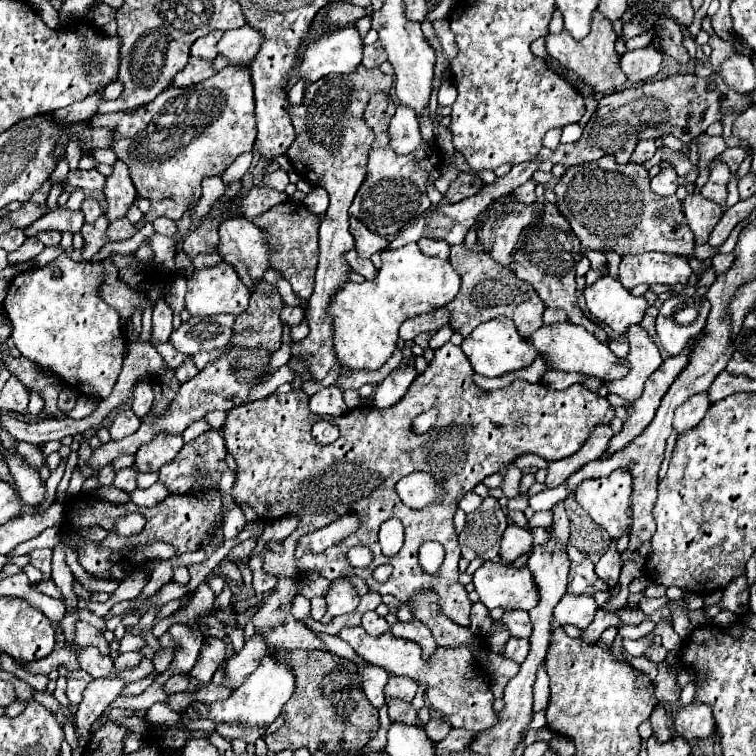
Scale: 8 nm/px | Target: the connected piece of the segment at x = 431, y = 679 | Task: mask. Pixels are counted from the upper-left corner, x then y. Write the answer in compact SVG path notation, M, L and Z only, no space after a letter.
M350 627L350 629L342 629L340 639L348 641L352 645L352 649L364 657L368 663L378 665L382 669L386 669L390 675L398 675L398 677L410 677L414 681L426 683L428 685L428 703L446 715L446 719L452 723L452 727L462 727L474 733L480 733L488 727L492 727L494 723L498 723L498 713L494 711L492 703L491 677L486 669L478 670L477 659L472 655L472 649L468 647L438 647L436 653L424 661L422 659L422 651L416 643L406 641L406 639L396 639L390 631L382 633L378 637L368 635L362 627Z

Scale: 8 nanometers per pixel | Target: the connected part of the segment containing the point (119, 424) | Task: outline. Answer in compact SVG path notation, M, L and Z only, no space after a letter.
M124 411L124 413L120 413L120 415L114 419L114 423L110 425L110 437L112 437L112 439L128 437L128 435L132 435L138 427L140 427L140 419L138 419L132 411Z

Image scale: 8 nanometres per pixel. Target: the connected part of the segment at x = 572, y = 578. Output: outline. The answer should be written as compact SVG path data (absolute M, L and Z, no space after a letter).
M570 541L566 543L566 553L572 561L568 575L568 593L594 595L596 591L606 591L606 583L594 573L594 563L588 561Z

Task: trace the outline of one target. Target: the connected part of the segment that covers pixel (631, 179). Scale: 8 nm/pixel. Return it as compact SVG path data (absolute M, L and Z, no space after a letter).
M604 155L598 161L568 167L556 183L554 193L558 197L558 209L578 235L582 249L612 249L620 257L644 251L676 253L686 259L694 257L694 235L682 215L680 199L650 191L650 173L644 165L618 165L614 155Z

